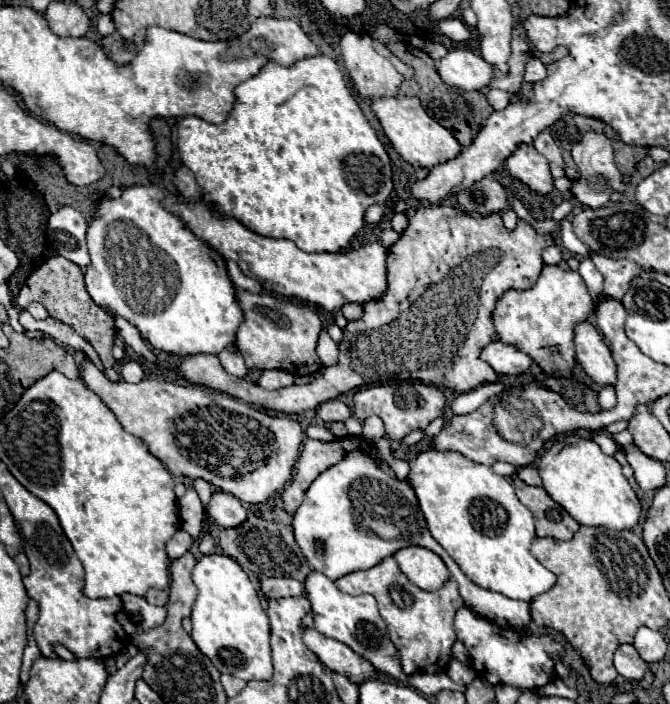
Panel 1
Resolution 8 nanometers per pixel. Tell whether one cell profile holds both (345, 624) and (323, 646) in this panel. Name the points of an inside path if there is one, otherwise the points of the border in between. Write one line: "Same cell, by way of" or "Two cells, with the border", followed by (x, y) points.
Two cells, with the border (313, 627), (322, 635), (336, 639), (341, 644), (348, 645), (357, 656), (365, 659), (374, 669), (385, 673), (387, 676)

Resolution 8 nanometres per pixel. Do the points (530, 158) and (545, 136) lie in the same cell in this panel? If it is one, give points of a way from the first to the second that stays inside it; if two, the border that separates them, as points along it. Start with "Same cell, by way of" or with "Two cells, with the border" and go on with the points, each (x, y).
Two cells, with the border (532, 144), (536, 148), (536, 151), (544, 155), (544, 157), (546, 157), (546, 159), (548, 160), (549, 168), (554, 178)

